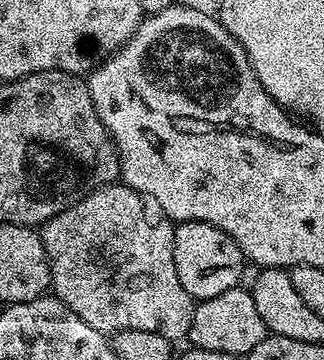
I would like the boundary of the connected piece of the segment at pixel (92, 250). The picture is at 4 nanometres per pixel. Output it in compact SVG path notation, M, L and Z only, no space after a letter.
M123 182L102 184L91 194L81 198L74 206L62 210L57 216L46 221L39 229L39 234L46 246L46 258L50 262L51 291L56 299L61 300L70 310L74 310L74 314L78 314L78 318L82 318L86 326L94 326L94 330L105 334L115 334L122 330L150 330L162 334L173 342L183 341L187 337L196 304L192 296L186 294L182 282L178 282L178 270L174 270L174 224L164 215L164 211L158 205L146 202L145 197Z

